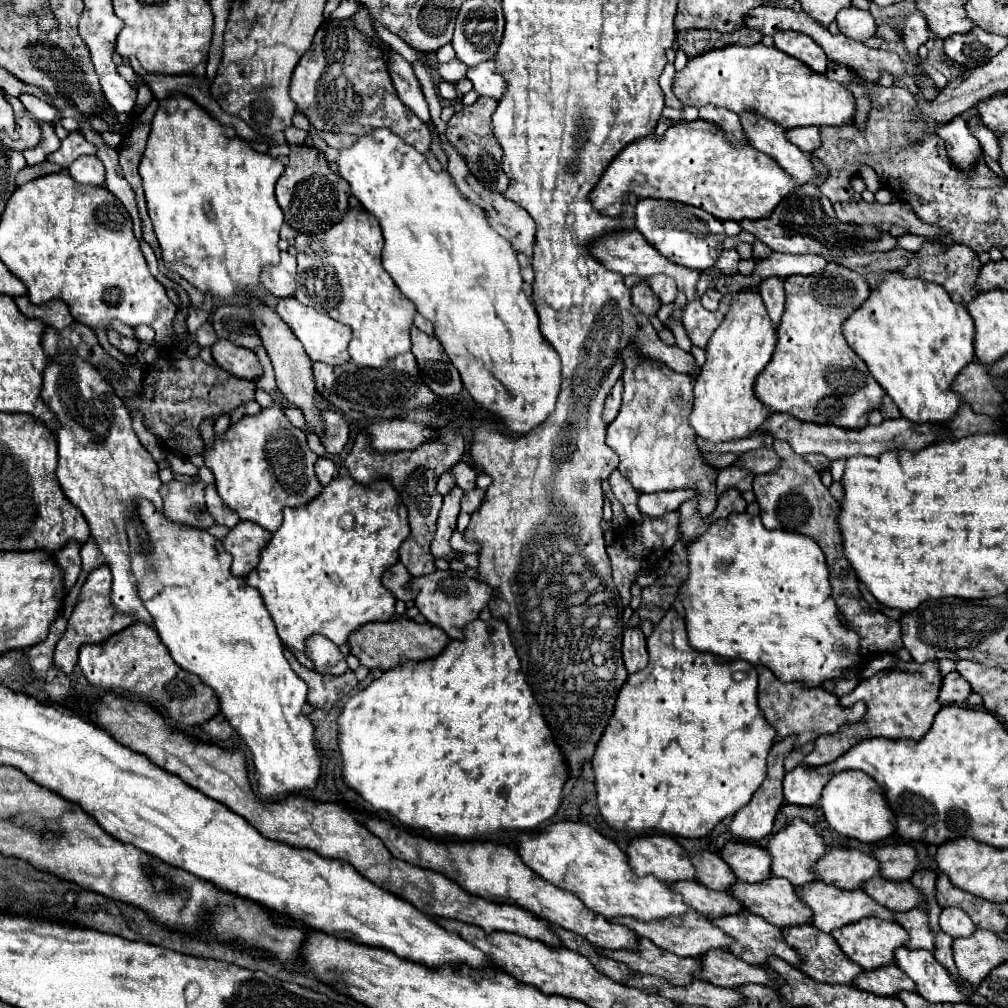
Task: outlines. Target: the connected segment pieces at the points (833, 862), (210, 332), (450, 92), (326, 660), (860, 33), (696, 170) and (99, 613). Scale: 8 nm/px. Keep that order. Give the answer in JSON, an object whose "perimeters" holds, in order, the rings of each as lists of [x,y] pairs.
{"perimeters":[[[[830,848],[820,858],[816,872],[820,872],[820,880],[826,884],[836,884],[844,890],[862,890],[870,878],[880,876],[880,862],[856,848]]],[[[206,322],[206,324],[202,324],[200,328],[198,328],[198,336],[196,336],[196,342],[200,344],[200,346],[212,346],[214,342],[216,342],[216,332],[214,332],[214,328],[212,328],[212,324],[210,322]]],[[[440,82],[440,84],[438,84],[438,94],[440,94],[440,98],[444,98],[446,102],[454,102],[454,100],[458,98],[458,92],[456,92],[454,84],[450,84],[450,82]]],[[[312,636],[308,640],[308,652],[310,652],[310,658],[316,664],[318,672],[334,674],[334,676],[340,676],[340,674],[348,672],[346,658],[338,650],[338,646],[334,642],[330,642],[328,638]]],[[[854,6],[842,8],[836,16],[836,22],[844,36],[858,42],[864,42],[876,34],[876,22],[868,10],[860,10]]],[[[694,120],[694,122],[676,122],[672,124],[664,136],[646,136],[644,140],[632,142],[612,164],[608,166],[608,172],[600,178],[600,184],[596,192],[592,194],[592,204],[596,204],[596,210],[604,212],[606,216],[616,216],[618,206],[624,202],[622,196],[634,194],[636,198],[652,196],[652,198],[664,198],[664,200],[676,200],[684,204],[692,204],[698,208],[704,208],[718,220],[758,220],[764,216],[770,216],[772,208],[794,192],[796,184],[792,176],[788,176],[780,164],[772,156],[766,156],[764,152],[758,152],[750,144],[732,144],[726,138],[726,132],[722,128],[716,128],[716,124]]],[[[100,566],[96,572],[90,572],[80,594],[78,594],[78,602],[72,610],[72,616],[68,618],[68,626],[64,636],[60,638],[60,642],[56,644],[54,650],[54,666],[64,672],[70,674],[76,666],[78,660],[78,648],[86,642],[104,642],[108,640],[112,634],[128,628],[134,620],[128,620],[128,616],[120,616],[120,612],[112,612],[112,606],[108,604],[108,588],[112,586],[112,576],[108,572],[108,566]]]]}

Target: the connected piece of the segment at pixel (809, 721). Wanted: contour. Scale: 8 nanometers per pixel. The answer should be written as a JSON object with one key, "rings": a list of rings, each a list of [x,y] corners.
{"rings":[[[758,668],[760,686],[758,686],[758,706],[764,712],[766,720],[776,730],[776,740],[782,740],[786,736],[802,736],[818,738],[822,734],[832,734],[840,726],[856,722],[864,716],[866,708],[864,702],[856,702],[850,708],[842,708],[838,704],[838,698],[822,688],[804,688],[800,682],[780,682],[768,668]]]}

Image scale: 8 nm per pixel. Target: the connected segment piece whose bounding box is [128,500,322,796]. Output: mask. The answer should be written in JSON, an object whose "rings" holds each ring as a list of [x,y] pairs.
{"rings":[[[140,500],[138,518],[148,532],[150,554],[144,556],[140,552],[136,530],[134,526],[128,526],[128,538],[132,544],[132,572],[140,584],[140,598],[144,600],[146,610],[152,614],[158,636],[170,650],[174,662],[186,672],[200,676],[200,680],[214,690],[220,700],[220,712],[252,752],[258,788],[264,796],[314,790],[322,764],[314,746],[314,726],[302,712],[308,688],[284,658],[284,646],[276,634],[274,620],[266,610],[260,592],[230,574],[232,556],[224,550],[222,542],[212,538],[206,530],[184,528],[184,524],[168,522],[168,518],[156,512],[148,500]]]}

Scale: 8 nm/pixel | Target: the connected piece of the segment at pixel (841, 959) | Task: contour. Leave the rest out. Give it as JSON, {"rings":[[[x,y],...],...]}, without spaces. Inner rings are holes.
{"rings":[[[784,928],[784,938],[804,956],[802,972],[826,984],[852,984],[862,968],[852,962],[830,934],[808,928]]]}

